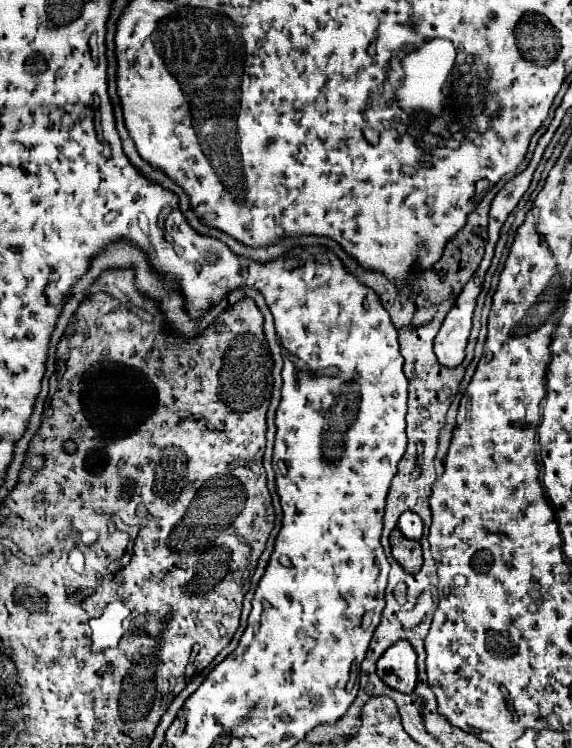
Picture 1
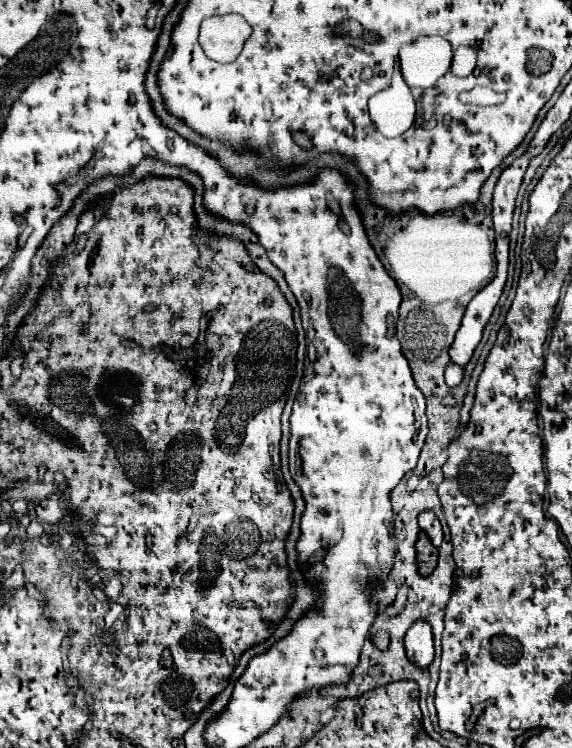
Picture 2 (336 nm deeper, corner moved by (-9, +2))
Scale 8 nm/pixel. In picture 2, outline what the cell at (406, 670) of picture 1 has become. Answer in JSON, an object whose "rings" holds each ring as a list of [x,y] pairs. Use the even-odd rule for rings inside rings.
{"rings":[[[418,619],[406,633],[406,653],[412,663],[426,669],[434,659],[434,639],[428,621]]]}

